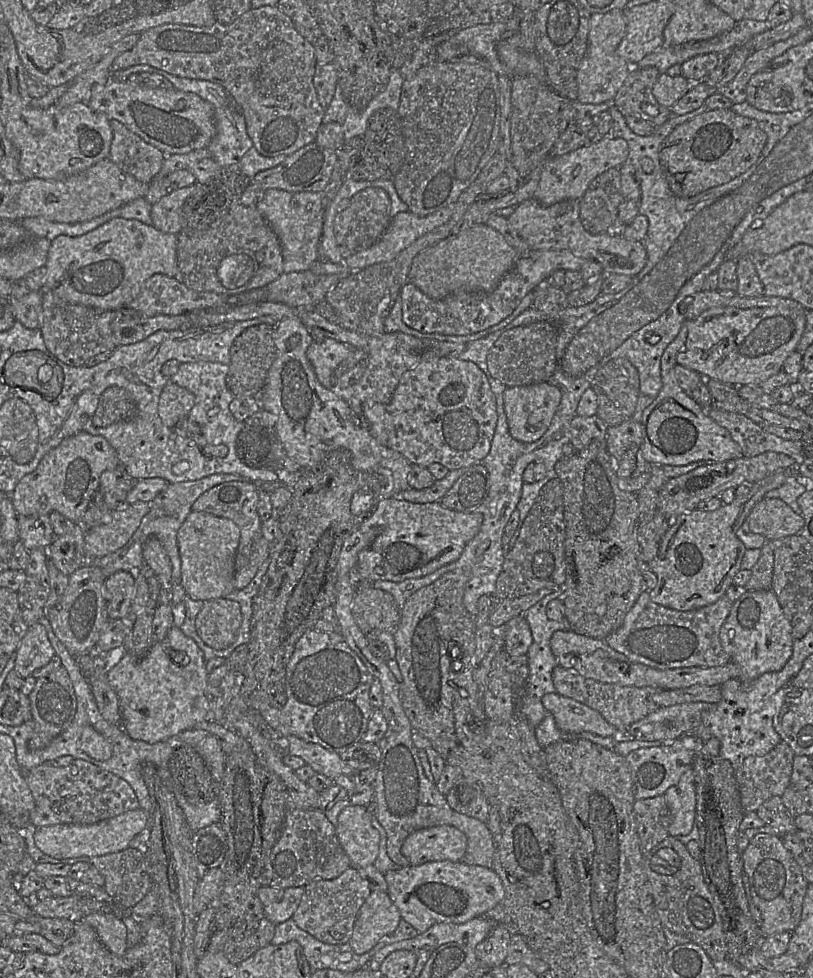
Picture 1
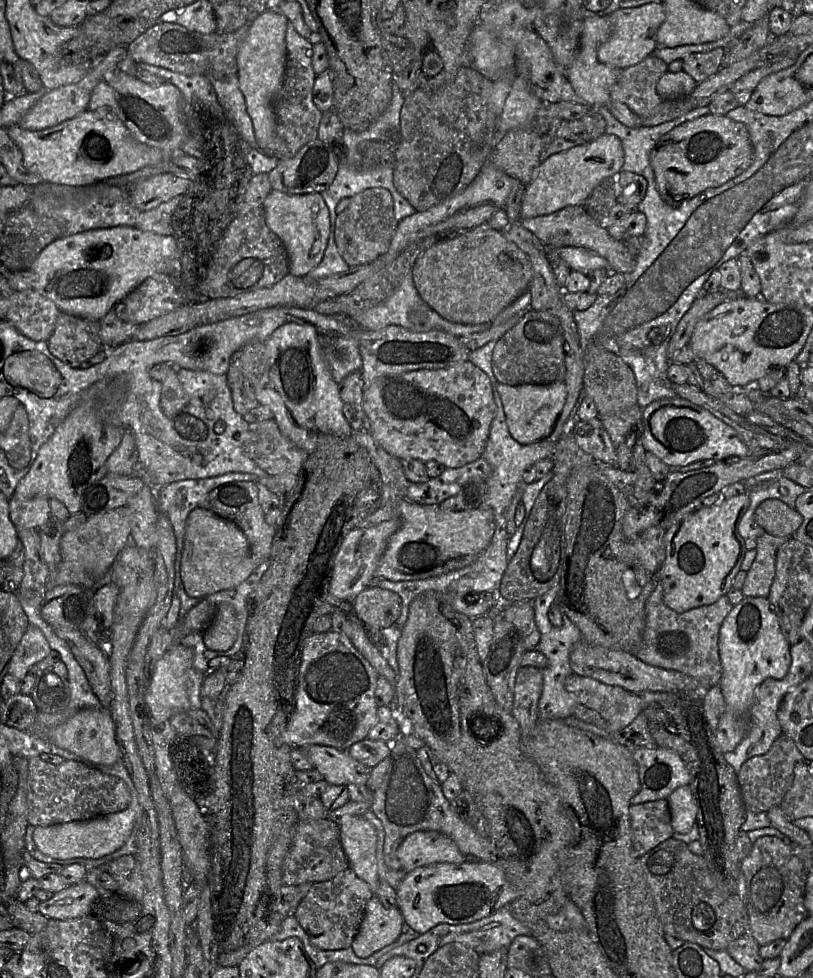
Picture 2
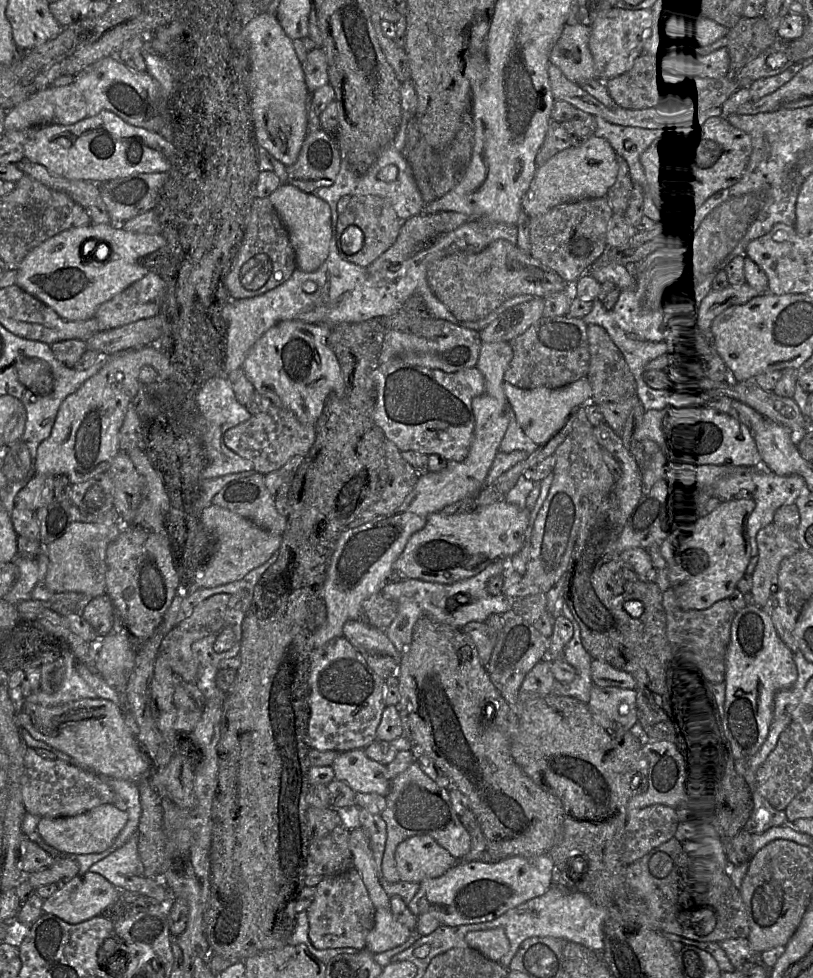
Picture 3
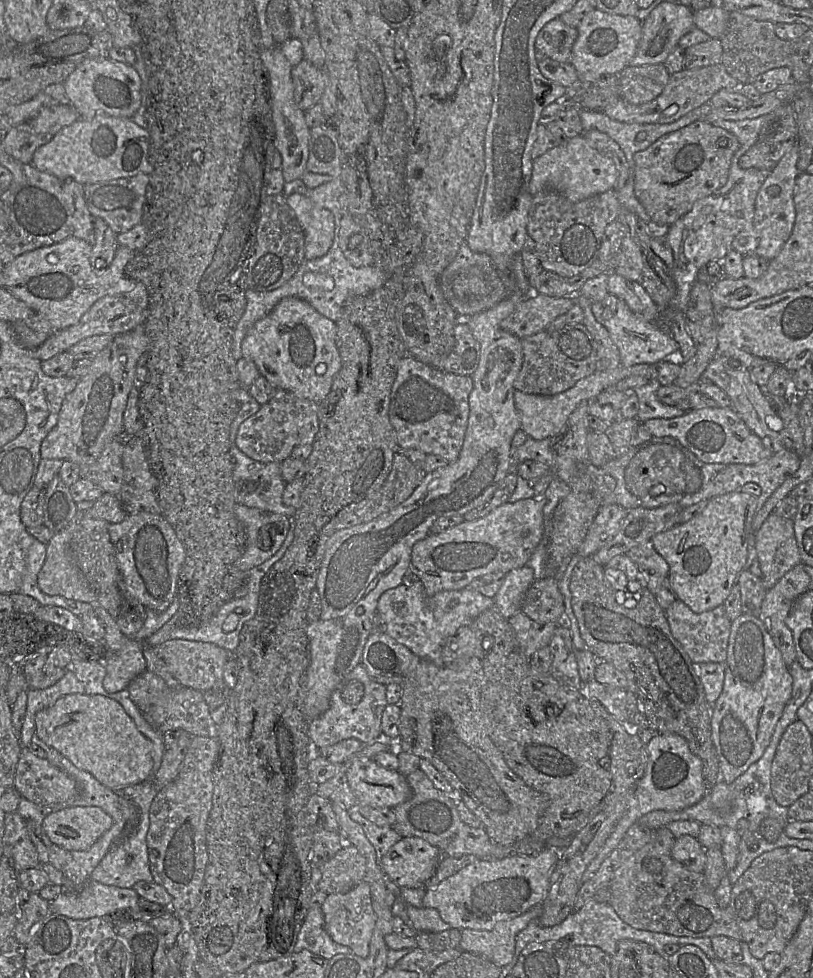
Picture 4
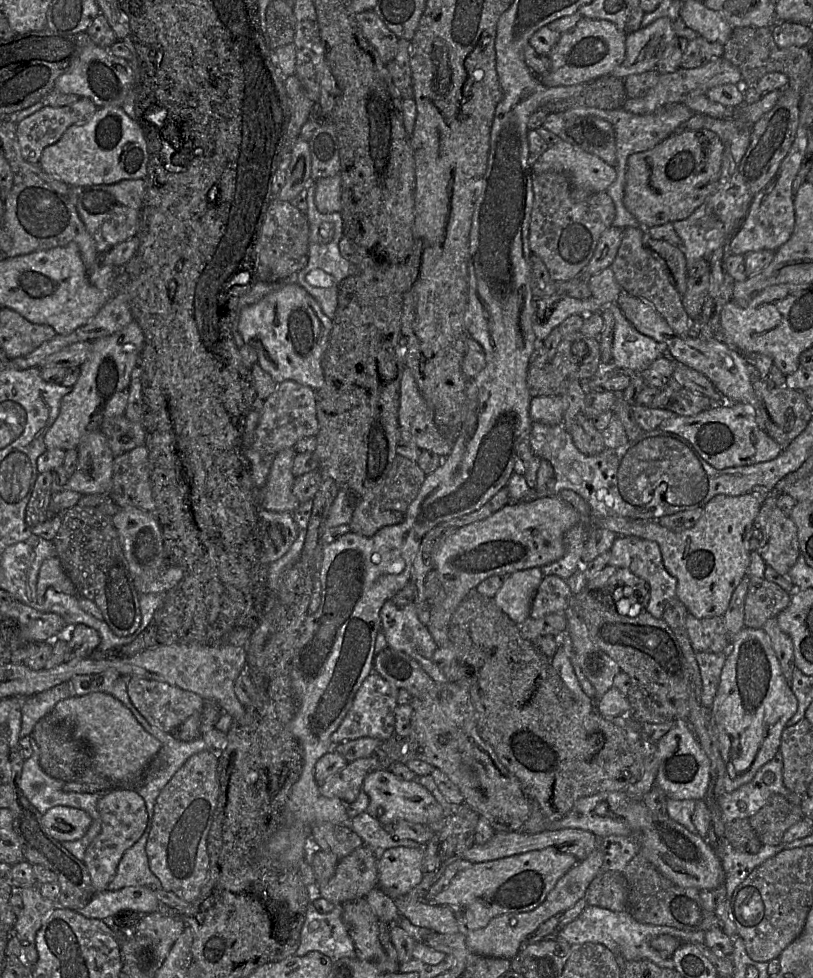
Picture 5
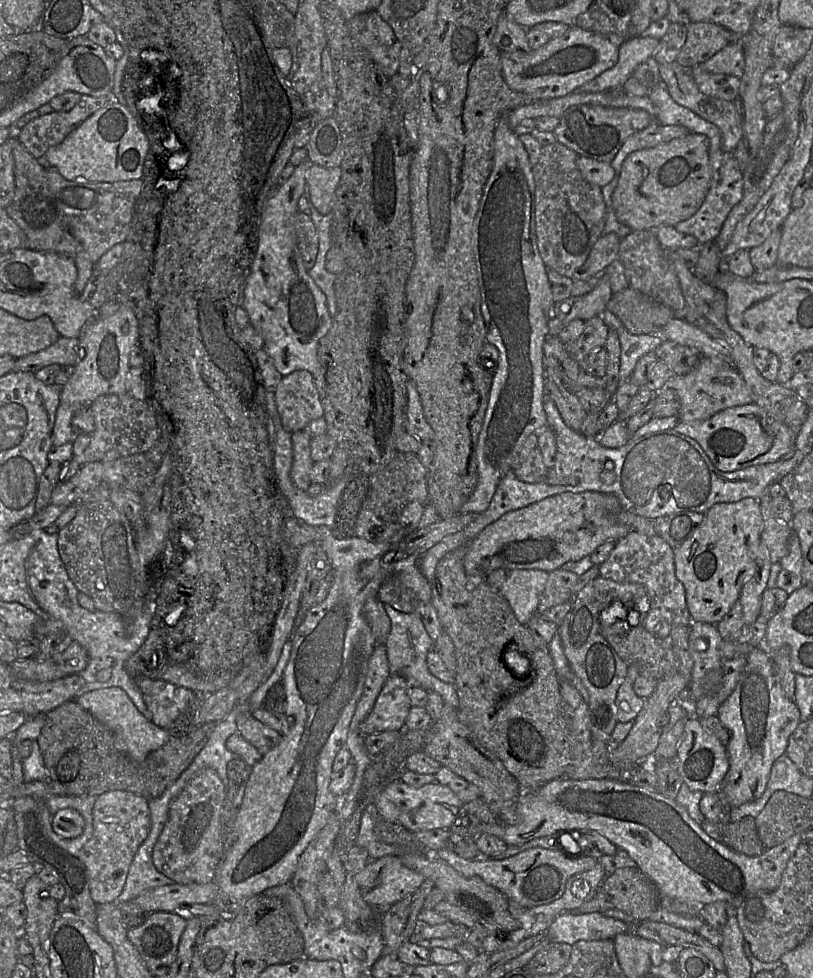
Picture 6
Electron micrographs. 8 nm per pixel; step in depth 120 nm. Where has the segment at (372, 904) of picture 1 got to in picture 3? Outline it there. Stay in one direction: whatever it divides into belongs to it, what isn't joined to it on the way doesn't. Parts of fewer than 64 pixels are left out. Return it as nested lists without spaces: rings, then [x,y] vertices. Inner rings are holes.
[[[376,909],[375,923],[366,937],[365,949],[380,954],[402,945],[411,931],[395,920],[389,909]]]

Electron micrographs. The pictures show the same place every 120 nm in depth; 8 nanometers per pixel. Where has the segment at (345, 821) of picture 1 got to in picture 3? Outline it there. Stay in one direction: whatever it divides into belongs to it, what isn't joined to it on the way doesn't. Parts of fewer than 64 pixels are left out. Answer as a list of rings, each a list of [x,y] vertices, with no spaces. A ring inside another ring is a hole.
[[[363,828],[350,830],[349,847],[352,868],[359,873],[375,909],[389,909],[390,897],[380,884],[369,839]]]

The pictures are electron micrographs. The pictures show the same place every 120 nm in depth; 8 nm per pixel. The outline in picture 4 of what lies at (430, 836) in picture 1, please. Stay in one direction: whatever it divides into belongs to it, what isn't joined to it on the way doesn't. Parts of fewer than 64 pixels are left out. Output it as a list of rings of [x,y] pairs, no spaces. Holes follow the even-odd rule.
[[[406,837],[382,857],[381,869],[399,888],[413,889],[429,883],[442,857],[439,848],[426,840]]]

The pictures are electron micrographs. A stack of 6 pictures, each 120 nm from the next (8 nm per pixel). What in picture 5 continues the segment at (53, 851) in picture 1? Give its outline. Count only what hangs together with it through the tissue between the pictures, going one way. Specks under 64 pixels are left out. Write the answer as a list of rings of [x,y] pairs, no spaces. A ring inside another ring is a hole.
[[[55,806],[42,817],[46,831],[57,841],[75,841],[81,839],[91,825],[91,817],[83,810]]]

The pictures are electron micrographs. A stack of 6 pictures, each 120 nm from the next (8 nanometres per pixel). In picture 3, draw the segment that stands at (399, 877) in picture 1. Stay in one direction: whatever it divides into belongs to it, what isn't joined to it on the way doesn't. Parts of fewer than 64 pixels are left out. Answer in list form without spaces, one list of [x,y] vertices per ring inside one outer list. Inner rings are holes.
[[[548,854],[533,858],[512,856],[495,863],[459,861],[437,878],[427,879],[407,904],[413,915],[431,915],[442,926],[492,921],[508,910],[544,894],[553,885],[555,866]]]

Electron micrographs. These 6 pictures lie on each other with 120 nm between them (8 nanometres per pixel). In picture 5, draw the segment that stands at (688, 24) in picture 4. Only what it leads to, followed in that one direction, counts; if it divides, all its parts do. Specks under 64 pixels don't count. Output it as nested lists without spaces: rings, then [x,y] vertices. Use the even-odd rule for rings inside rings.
[[[661,17],[628,34],[625,40],[625,59],[608,75],[625,79],[629,75],[655,69],[675,35],[673,21],[668,17]]]

